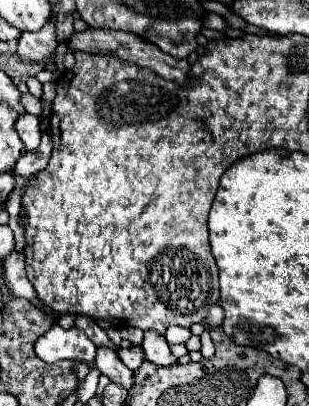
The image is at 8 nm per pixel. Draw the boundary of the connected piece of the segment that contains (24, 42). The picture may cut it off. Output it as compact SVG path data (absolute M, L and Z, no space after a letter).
M52 16L38 32L22 32L22 36L18 40L16 56L26 64L34 64L34 62L42 62L42 60L50 58L54 54L56 46L58 46L56 22Z

